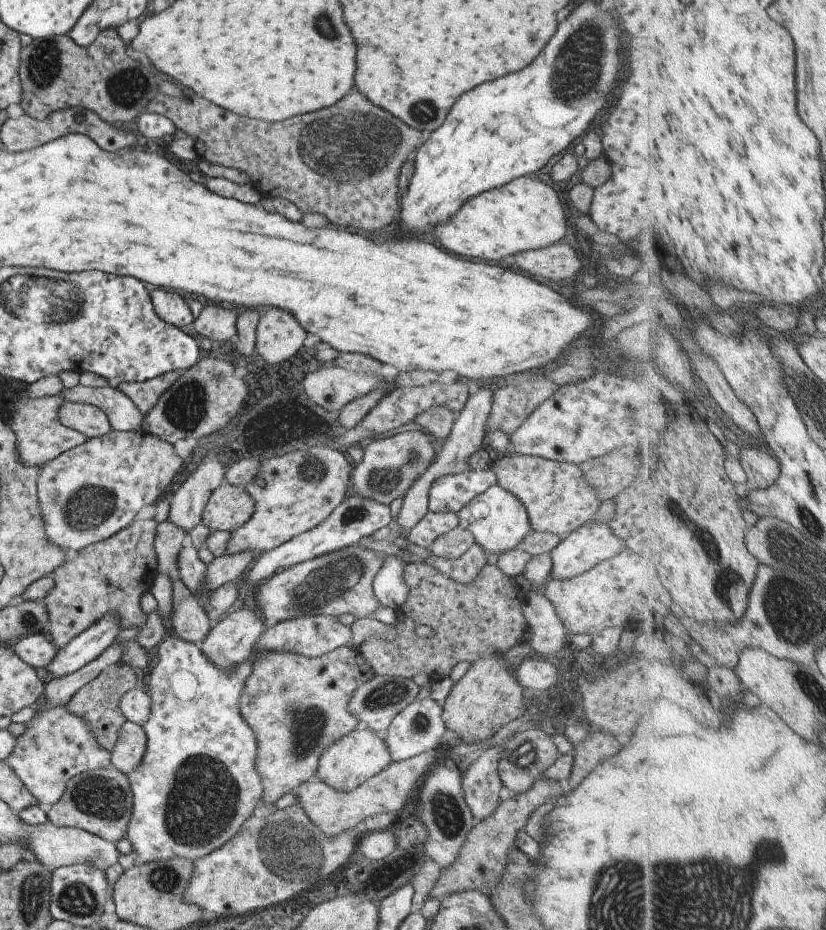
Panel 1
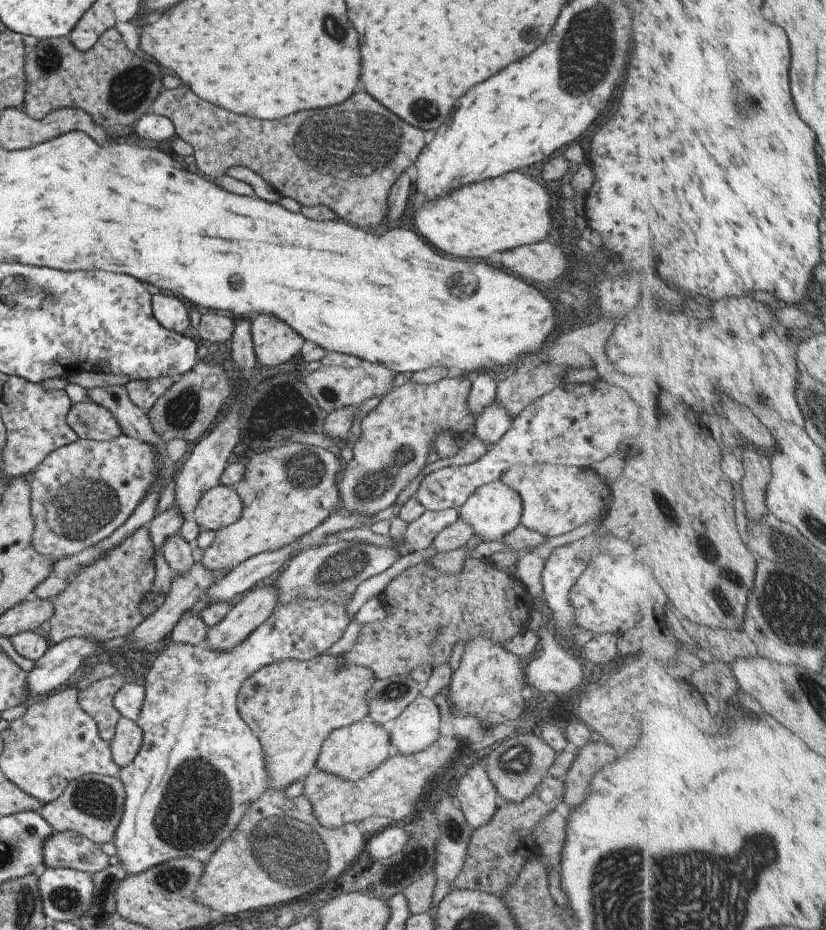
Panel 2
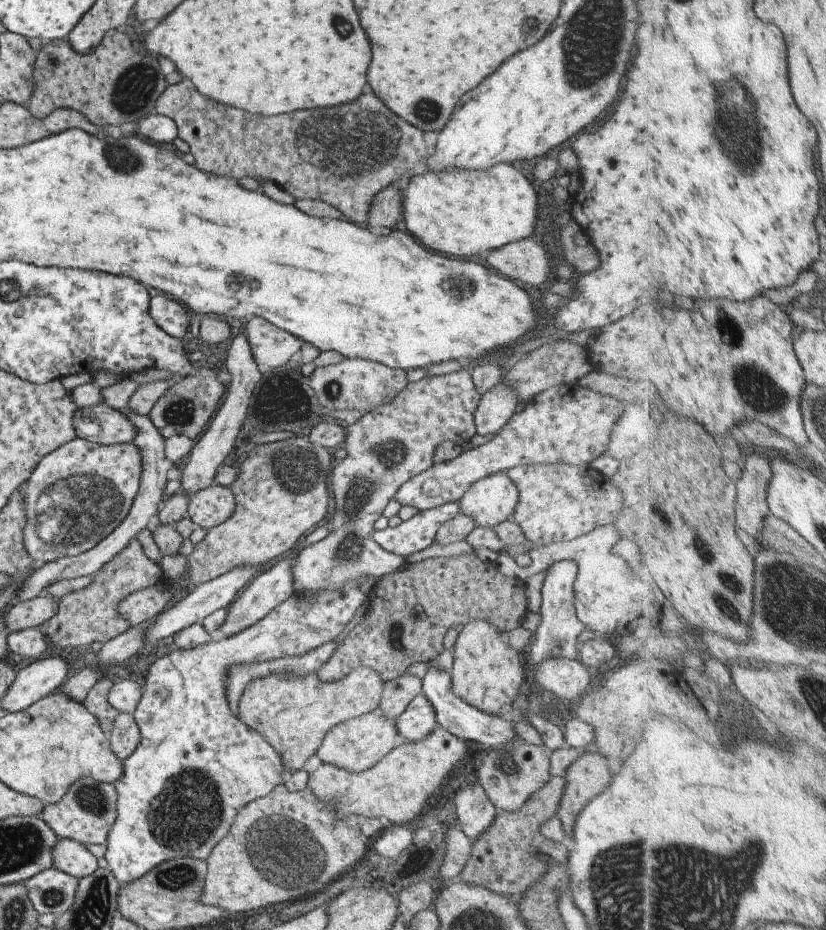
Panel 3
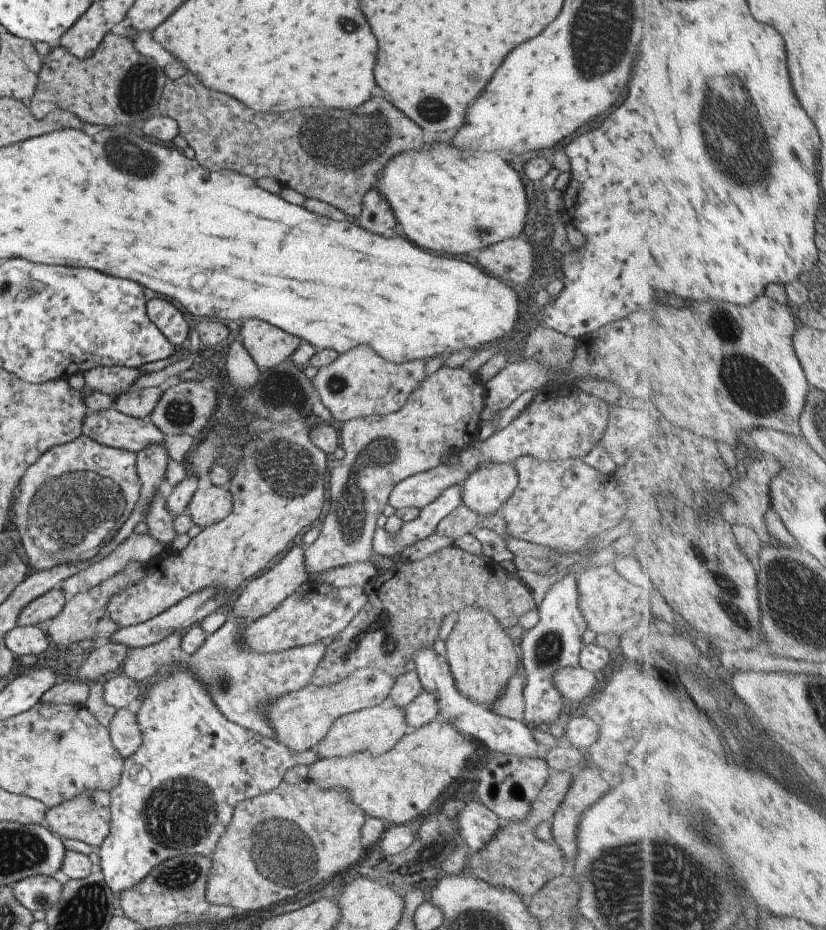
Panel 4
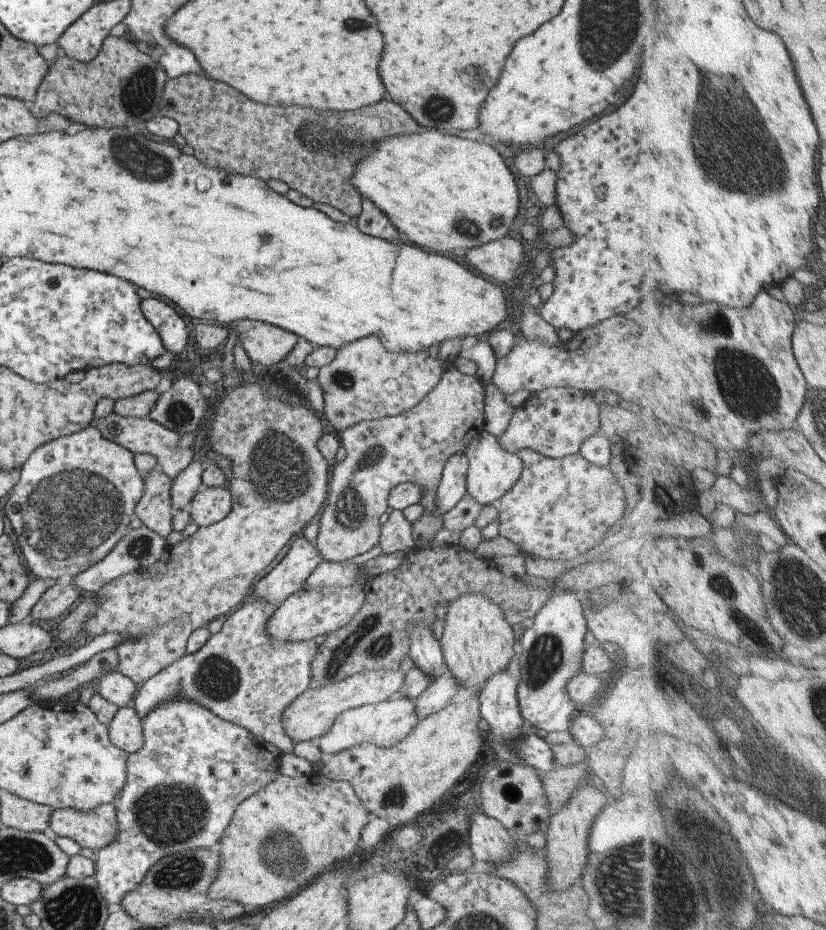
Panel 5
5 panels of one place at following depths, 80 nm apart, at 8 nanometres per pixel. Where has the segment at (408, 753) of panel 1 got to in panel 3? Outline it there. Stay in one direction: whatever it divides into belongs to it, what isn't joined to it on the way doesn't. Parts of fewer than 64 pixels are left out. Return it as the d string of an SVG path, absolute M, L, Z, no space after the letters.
M417 694L403 712L395 718L395 727L399 736L406 742L419 742L429 730L436 726L436 714L429 700Z

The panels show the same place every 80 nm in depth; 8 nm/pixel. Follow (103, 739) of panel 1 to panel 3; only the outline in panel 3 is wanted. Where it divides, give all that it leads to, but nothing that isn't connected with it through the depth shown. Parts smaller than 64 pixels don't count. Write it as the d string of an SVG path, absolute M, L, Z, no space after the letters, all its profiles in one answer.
M107 678L97 680L81 703L87 712L97 720L99 728L105 735L109 735L113 720L118 714L118 711L107 702L107 692L111 684L112 682Z

